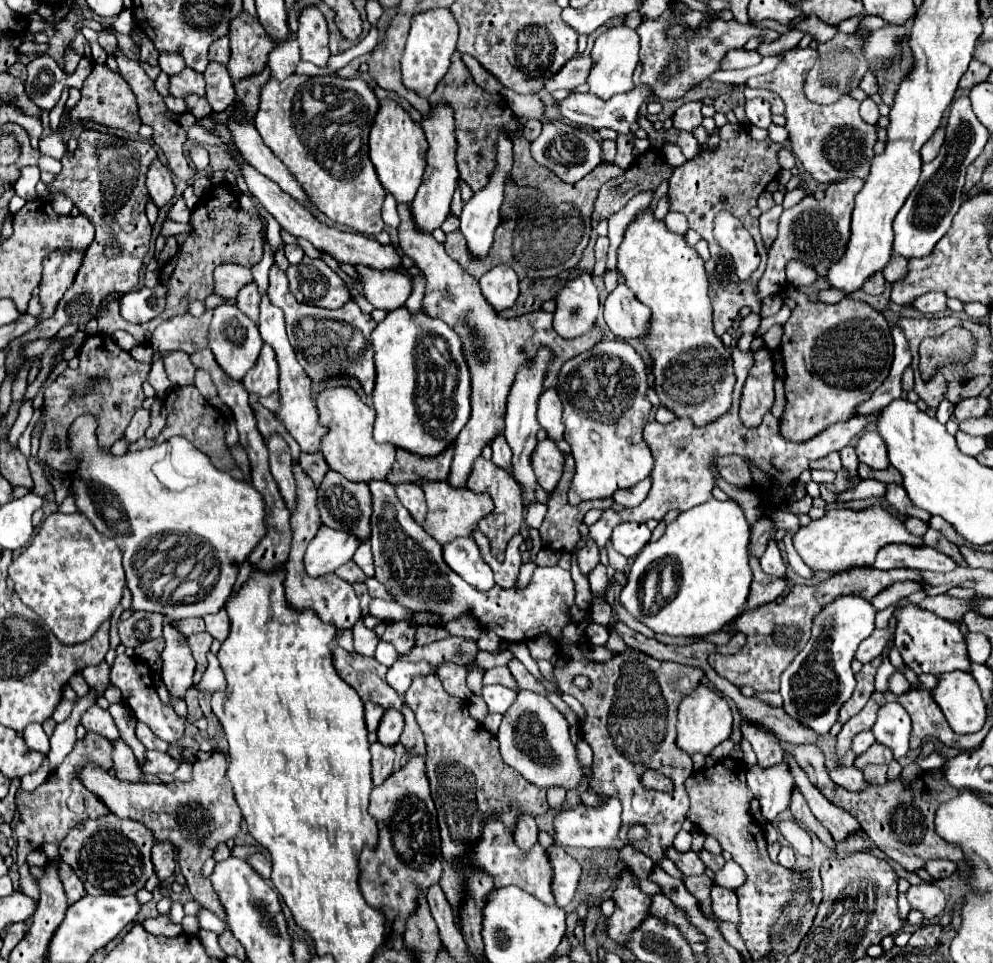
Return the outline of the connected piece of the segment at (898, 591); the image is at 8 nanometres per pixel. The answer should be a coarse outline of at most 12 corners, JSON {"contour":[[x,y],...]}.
{"contour":[[896,582],[872,598],[884,610],[900,598],[922,592],[918,582]]}

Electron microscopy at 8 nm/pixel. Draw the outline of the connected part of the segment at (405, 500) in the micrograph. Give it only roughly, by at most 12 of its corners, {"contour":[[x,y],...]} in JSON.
{"contour":[[402,482],[396,486],[400,502],[412,518],[422,524],[426,500],[420,484]]}

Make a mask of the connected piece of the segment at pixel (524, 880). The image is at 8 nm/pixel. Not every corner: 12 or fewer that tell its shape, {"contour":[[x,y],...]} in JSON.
{"contour":[[492,818],[468,864],[554,904],[552,868],[536,844],[524,854]]}

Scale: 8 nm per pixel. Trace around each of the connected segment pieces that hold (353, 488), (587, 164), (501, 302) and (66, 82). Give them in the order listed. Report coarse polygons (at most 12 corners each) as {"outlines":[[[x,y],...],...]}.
{"outlines":[[[328,470],[318,488],[324,526],[368,538],[364,482]],[[544,124],[532,158],[570,184],[600,164],[588,132]],[[498,264],[480,278],[496,312],[518,298],[518,276]],[[52,56],[28,62],[26,94],[52,110],[66,88],[82,86],[90,60],[70,76]]]}

